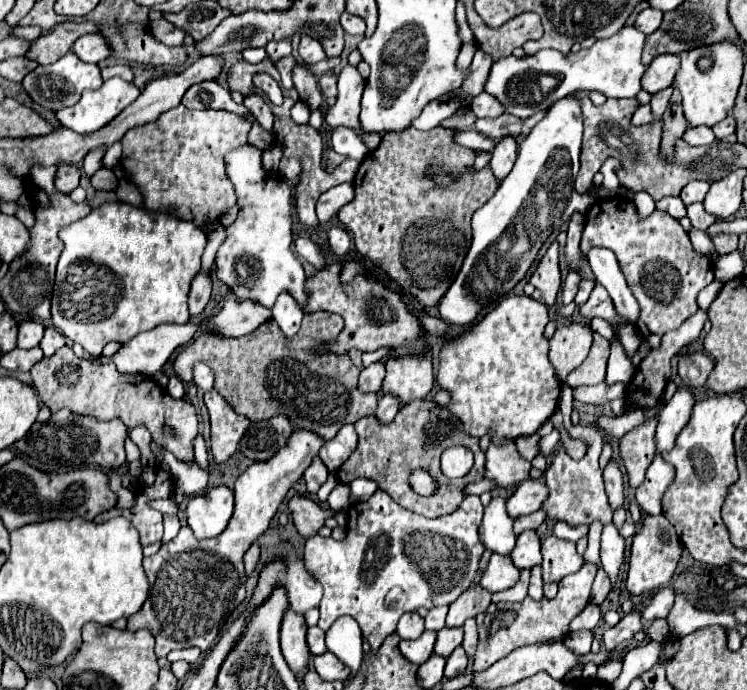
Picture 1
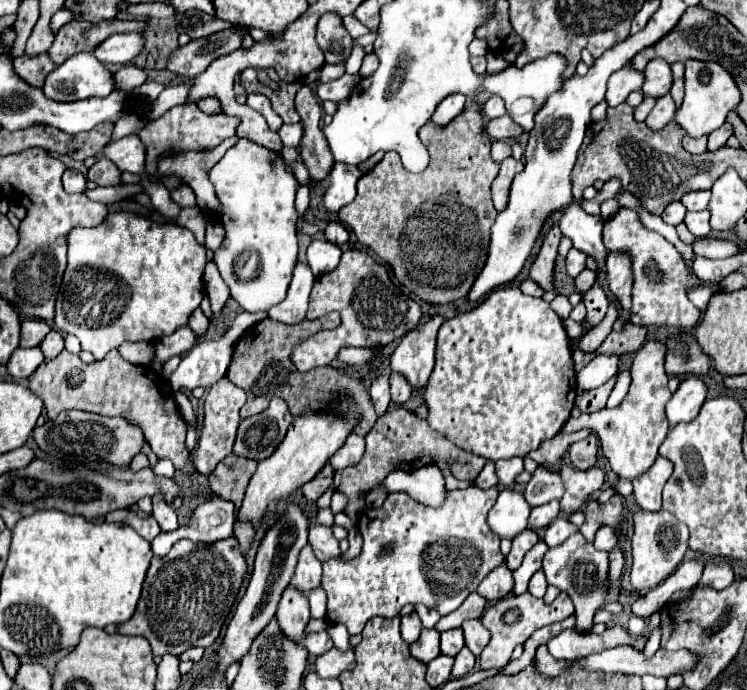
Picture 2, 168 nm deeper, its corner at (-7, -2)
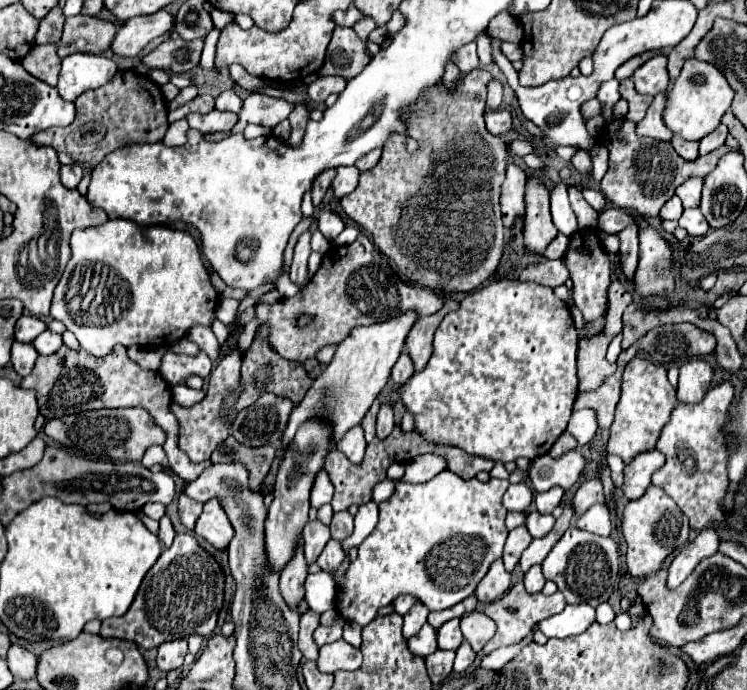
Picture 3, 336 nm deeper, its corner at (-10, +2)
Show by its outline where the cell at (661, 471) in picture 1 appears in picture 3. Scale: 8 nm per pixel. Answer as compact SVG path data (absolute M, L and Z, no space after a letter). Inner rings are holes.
M652 450L650 454L638 454L634 462L626 464L624 468L624 496L628 500L642 498L648 486L652 484L652 474L664 466L666 458L660 450Z

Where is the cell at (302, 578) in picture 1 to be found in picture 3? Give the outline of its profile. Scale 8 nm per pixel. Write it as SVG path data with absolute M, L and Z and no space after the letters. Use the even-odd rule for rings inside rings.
M312 522L306 524L306 530L302 534L302 544L304 544L304 554L306 554L306 562L314 564L318 554L324 550L326 542L330 540L330 530L328 526L312 526Z

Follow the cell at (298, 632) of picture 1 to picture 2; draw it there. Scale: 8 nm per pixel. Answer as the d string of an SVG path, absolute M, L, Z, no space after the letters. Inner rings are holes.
M287 586L287 590L279 600L275 618L285 636L295 638L295 642L301 642L307 626L307 618L309 618L307 594L303 594L301 590L295 590L293 586Z

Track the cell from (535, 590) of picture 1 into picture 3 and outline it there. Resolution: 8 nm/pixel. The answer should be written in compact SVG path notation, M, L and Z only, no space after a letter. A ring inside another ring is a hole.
M538 564L538 566L532 566L532 568L526 572L526 576L524 576L524 586L526 586L526 590L528 590L530 594L542 592L544 582L546 582L546 578L544 578L544 574L542 574L542 566L540 566L540 564Z

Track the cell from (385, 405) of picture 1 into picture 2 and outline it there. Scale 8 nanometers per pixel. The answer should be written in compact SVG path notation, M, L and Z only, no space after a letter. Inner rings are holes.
M395 372L391 374L389 382L391 382L391 402L395 402L395 404L407 402L411 396L411 390L413 390L411 384L401 374L395 374Z

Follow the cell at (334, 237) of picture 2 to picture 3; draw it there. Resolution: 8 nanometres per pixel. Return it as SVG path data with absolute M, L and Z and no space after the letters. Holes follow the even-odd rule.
M324 210L324 212L320 212L320 216L318 216L318 230L326 236L326 240L334 242L336 236L344 230L344 222L342 222L342 218L340 218L338 214Z

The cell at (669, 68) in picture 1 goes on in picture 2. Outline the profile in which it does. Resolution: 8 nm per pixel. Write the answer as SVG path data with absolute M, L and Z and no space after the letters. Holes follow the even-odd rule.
M651 60L643 70L643 76L645 76L645 82L641 86L641 92L643 96L651 96L651 98L665 96L673 82L671 66L663 60Z

